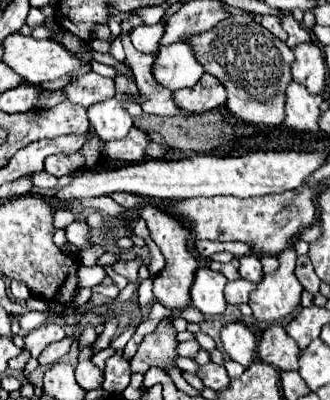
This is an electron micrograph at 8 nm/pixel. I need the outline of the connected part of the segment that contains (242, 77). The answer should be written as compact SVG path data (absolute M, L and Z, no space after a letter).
M229 16L215 28L197 34L187 44L193 46L205 72L219 78L227 90L227 108L243 122L281 126L285 120L285 92L293 82L293 50L275 38L257 20L247 16Z

